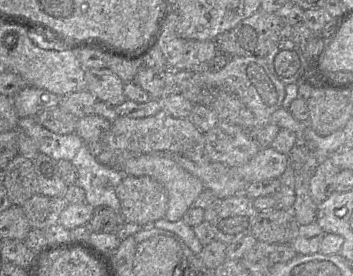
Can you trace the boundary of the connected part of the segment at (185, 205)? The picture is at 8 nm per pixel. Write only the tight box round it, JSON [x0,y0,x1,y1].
[122,154,205,220]

